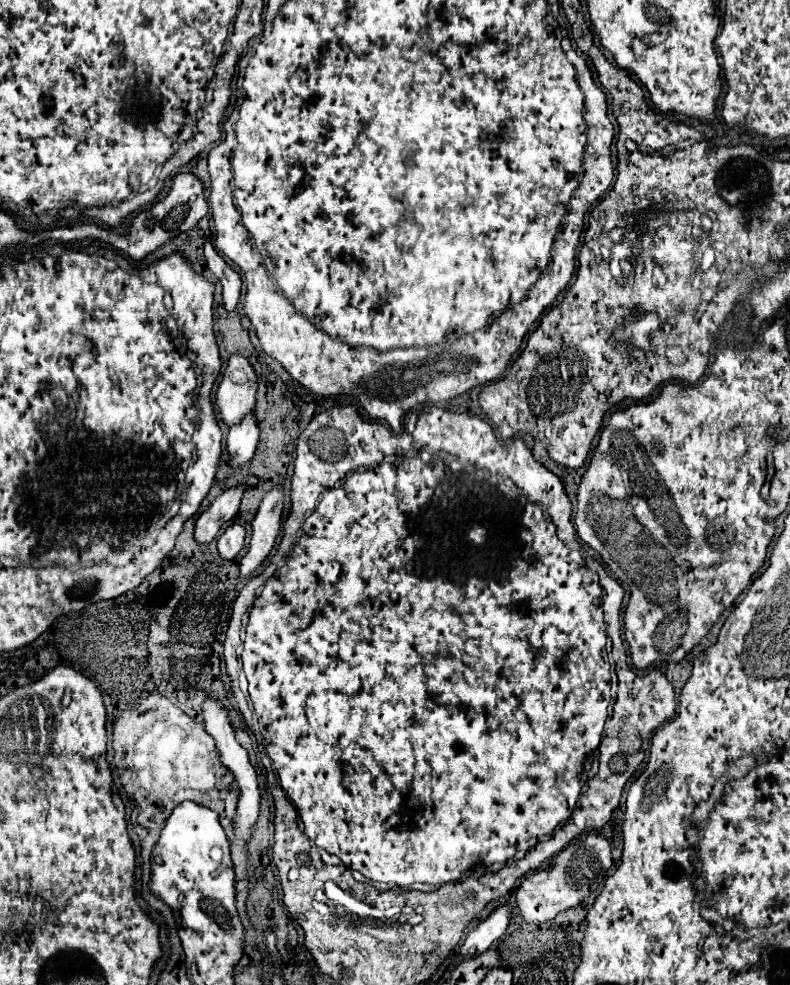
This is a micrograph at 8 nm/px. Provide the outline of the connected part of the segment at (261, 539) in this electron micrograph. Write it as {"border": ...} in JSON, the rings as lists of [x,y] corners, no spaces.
{"border":[[[280,483],[264,495],[258,513],[252,519],[252,539],[248,553],[240,561],[240,577],[246,577],[256,567],[260,567],[262,561],[272,551],[282,527],[282,513],[284,513],[284,485]]]}

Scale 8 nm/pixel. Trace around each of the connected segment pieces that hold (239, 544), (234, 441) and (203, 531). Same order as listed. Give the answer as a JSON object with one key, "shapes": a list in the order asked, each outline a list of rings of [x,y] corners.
{"shapes":[[[[232,523],[220,537],[218,537],[218,553],[222,559],[232,561],[240,549],[244,547],[244,539],[246,539],[246,531],[240,523]]],[[[250,411],[240,423],[232,425],[228,431],[228,453],[230,465],[236,469],[254,457],[260,437],[260,427],[256,423],[256,413]]],[[[236,485],[232,489],[226,489],[222,495],[214,499],[214,503],[196,519],[196,531],[194,537],[198,543],[210,543],[218,533],[222,531],[224,523],[236,517],[240,499],[246,491],[246,485]]]]}

